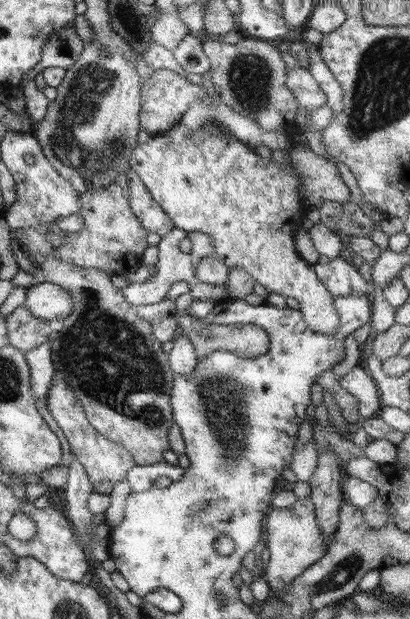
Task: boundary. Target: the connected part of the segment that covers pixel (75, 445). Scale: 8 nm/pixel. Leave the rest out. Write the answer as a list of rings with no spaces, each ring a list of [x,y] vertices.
[[[54,376],[52,387],[48,392],[46,405],[48,411],[50,411],[50,415],[54,417],[58,426],[64,431],[72,448],[72,453],[78,458],[82,466],[84,466],[88,475],[90,475],[92,488],[95,488],[107,480],[114,484],[126,478],[128,469],[136,466],[132,461],[132,456],[124,446],[108,440],[108,438],[102,436],[89,424],[84,409],[82,409],[79,400],[76,399],[75,393],[68,388],[65,382],[62,382],[62,380],[56,376]]]

